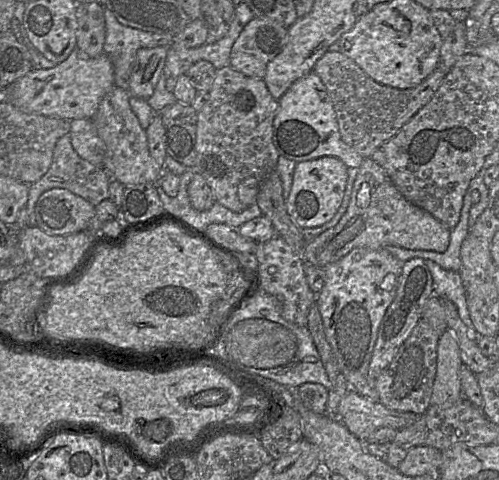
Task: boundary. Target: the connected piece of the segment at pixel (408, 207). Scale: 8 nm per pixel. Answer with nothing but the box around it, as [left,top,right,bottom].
[303,158,451,268]

